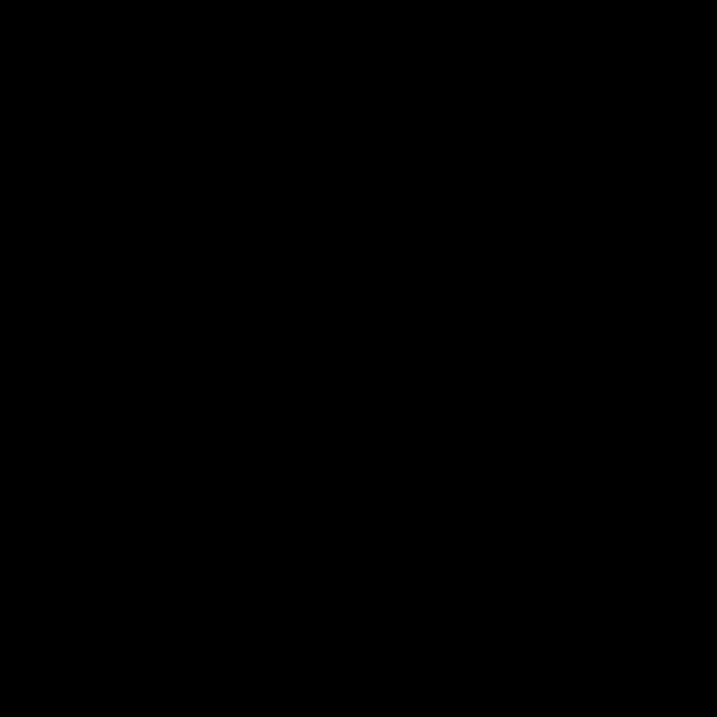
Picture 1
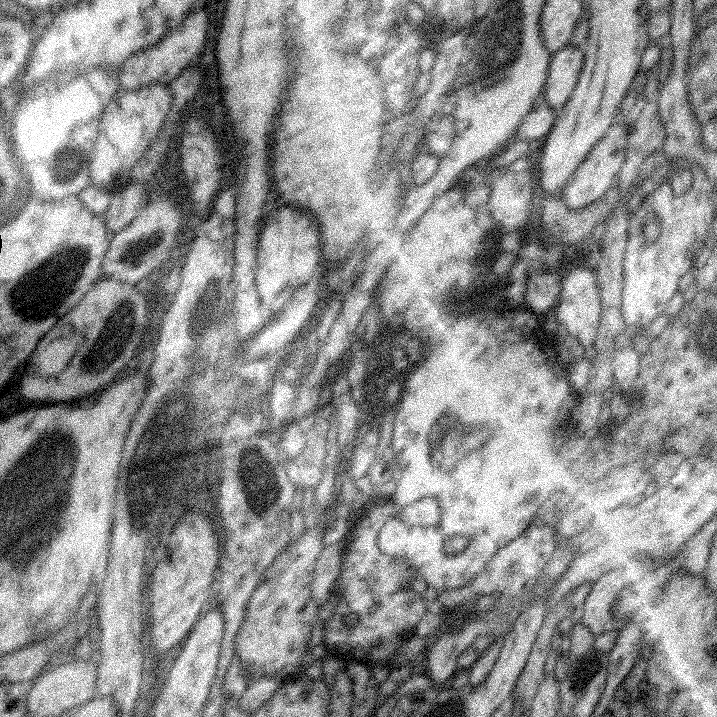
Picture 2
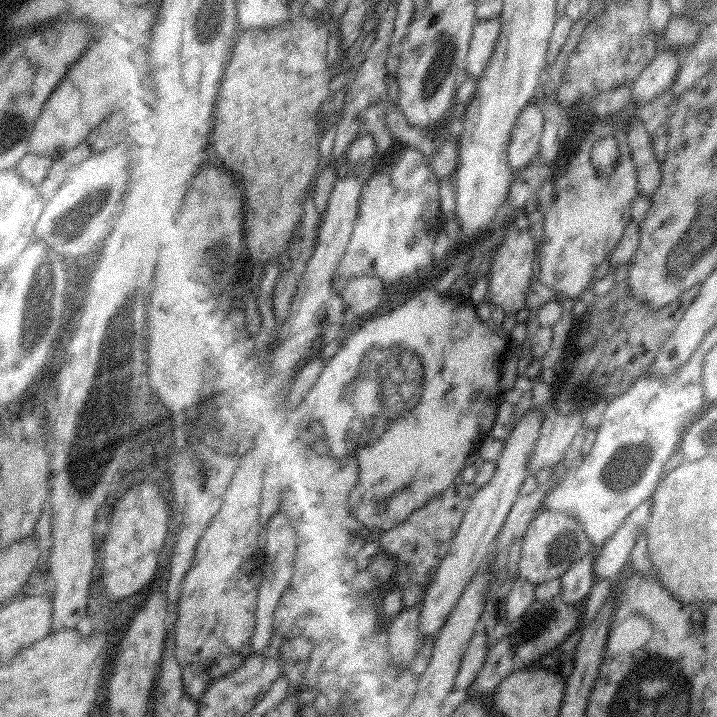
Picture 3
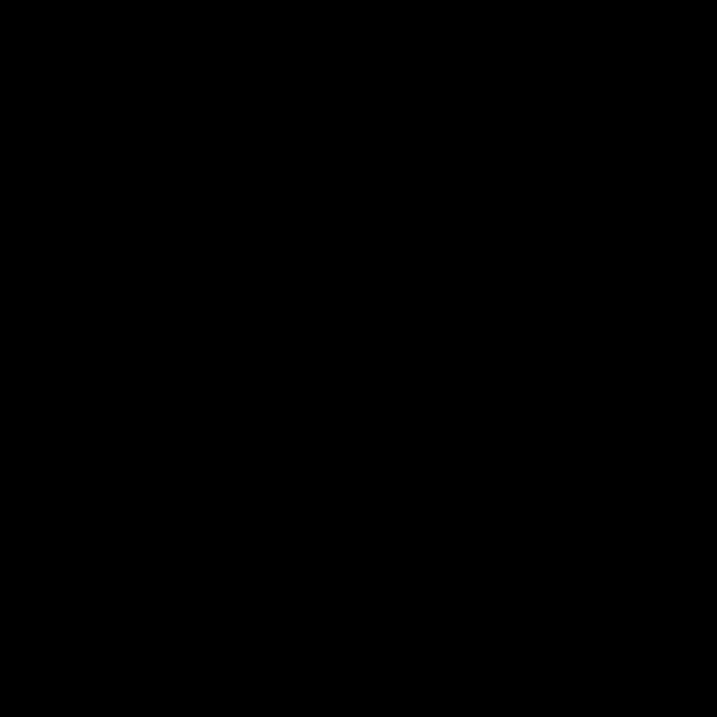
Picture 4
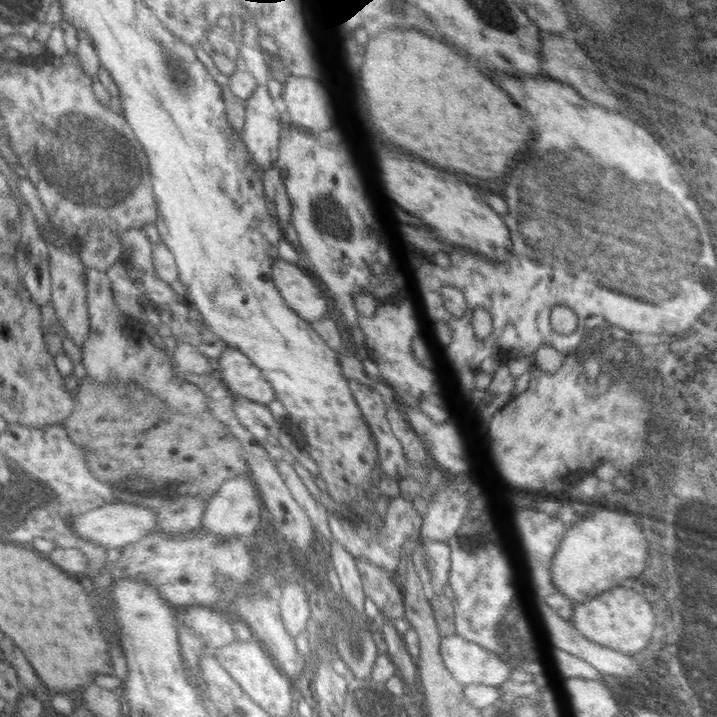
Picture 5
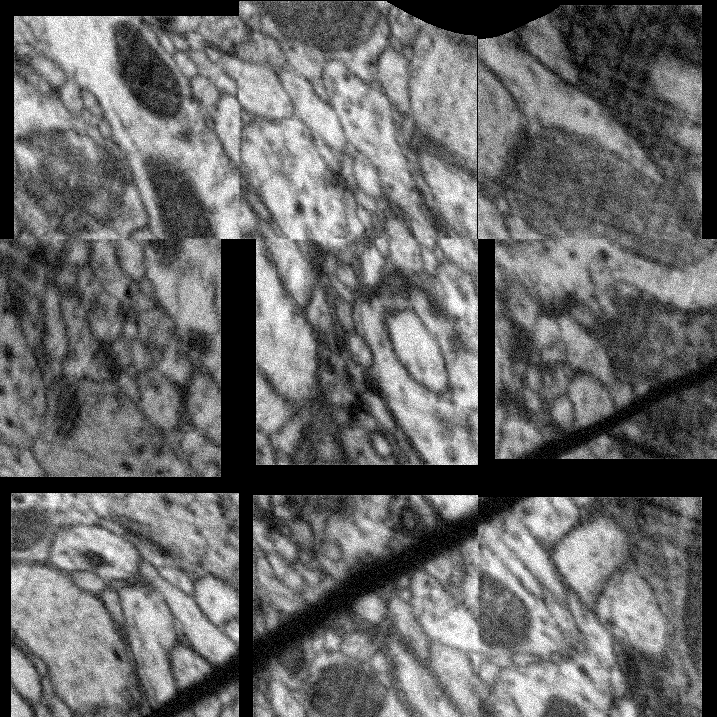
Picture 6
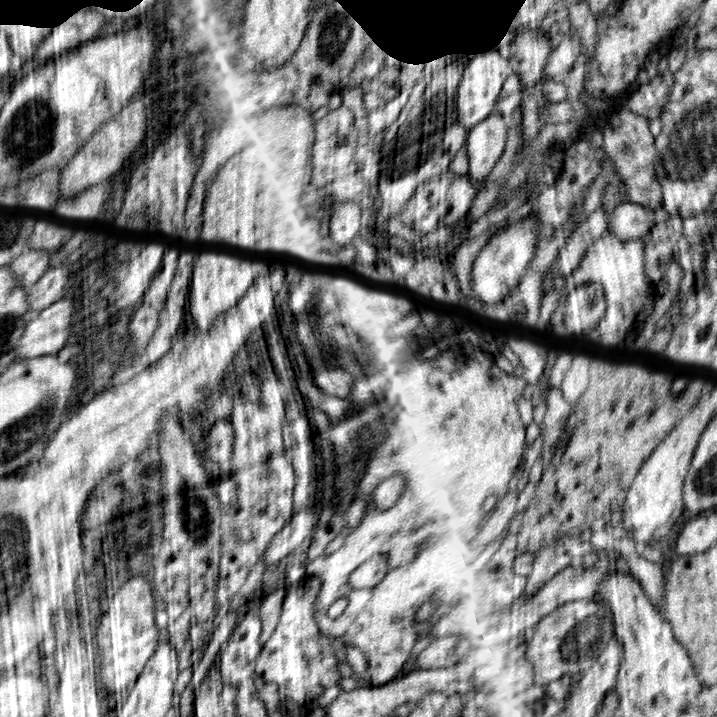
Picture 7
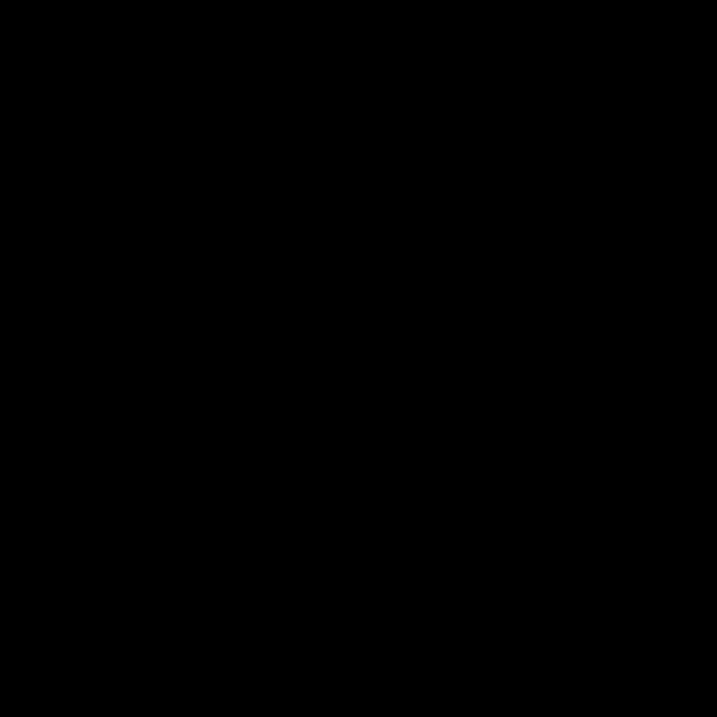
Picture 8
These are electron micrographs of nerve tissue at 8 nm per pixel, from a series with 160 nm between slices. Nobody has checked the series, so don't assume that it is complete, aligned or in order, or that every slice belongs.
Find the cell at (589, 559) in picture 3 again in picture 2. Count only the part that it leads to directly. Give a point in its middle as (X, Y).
(627, 652)

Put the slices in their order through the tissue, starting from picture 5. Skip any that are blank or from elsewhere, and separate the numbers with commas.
5, 6, 7, 2, 3

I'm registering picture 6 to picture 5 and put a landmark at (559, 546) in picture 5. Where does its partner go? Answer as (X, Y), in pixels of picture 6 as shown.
(574, 518)

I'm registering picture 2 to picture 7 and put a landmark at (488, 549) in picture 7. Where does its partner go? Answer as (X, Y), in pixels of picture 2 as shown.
(549, 512)

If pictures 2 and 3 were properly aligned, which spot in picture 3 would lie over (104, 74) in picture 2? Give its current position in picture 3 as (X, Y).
(49, 48)

